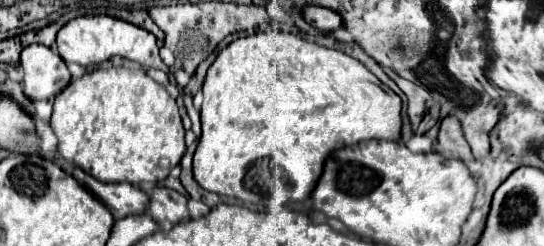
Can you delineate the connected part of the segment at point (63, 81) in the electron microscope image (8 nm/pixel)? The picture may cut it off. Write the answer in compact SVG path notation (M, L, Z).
M32 43L20 53L24 69L24 95L28 99L54 99L68 83L70 71L64 59L46 45Z

